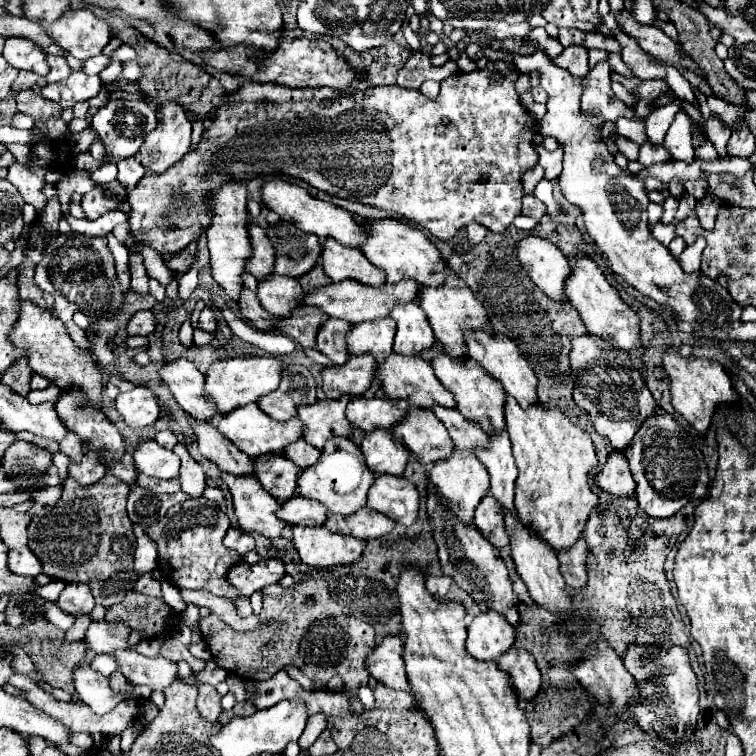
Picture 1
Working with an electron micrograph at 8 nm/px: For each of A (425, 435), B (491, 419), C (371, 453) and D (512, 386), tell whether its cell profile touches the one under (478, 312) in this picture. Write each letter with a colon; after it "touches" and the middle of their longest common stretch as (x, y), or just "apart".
A: apart
B: touches (449, 354)
C: apart
D: touches (472, 329)

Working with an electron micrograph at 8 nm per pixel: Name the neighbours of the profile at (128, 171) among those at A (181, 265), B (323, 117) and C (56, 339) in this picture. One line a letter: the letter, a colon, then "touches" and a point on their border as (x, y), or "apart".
A: apart
B: touches (137, 182)
C: apart

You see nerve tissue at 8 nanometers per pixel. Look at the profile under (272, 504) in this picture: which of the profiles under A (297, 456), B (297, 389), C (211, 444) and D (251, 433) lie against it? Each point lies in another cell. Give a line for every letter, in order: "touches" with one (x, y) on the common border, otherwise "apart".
A: apart
B: apart
C: touches (237, 474)
D: apart

